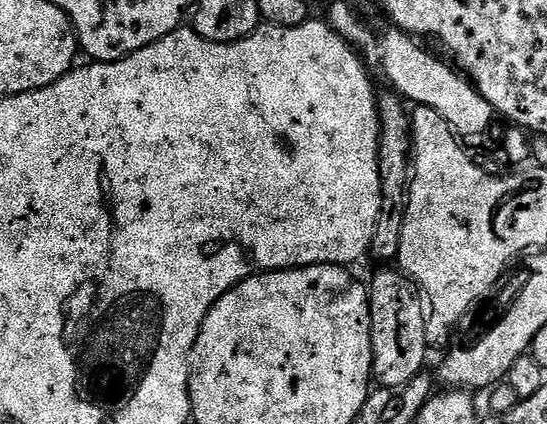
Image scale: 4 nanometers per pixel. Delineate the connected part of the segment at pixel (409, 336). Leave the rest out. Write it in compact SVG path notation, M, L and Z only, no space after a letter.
M386 266L383 272L378 272L374 276L374 281L369 281L368 291L370 293L370 329L372 330L372 358L374 359L373 379L384 388L399 388L404 386L412 378L416 378L423 371L422 368L426 364L426 332L428 333L428 320L424 315L424 304L420 299L419 293L416 291L415 285L411 283L407 277L403 276L401 271L395 270L393 267Z

